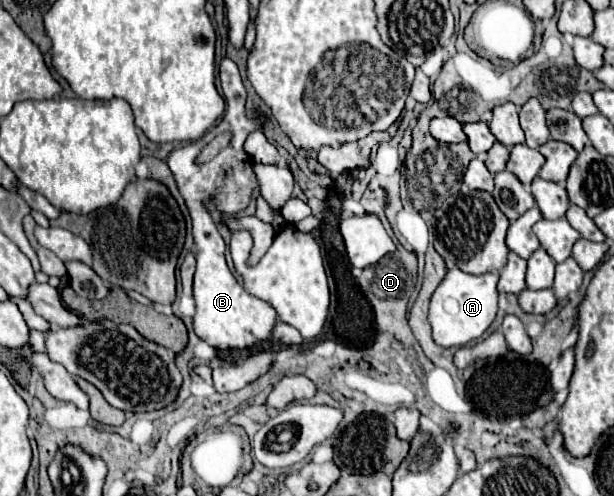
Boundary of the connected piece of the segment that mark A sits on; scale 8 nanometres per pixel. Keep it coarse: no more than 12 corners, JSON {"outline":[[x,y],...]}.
{"outline":[[449,269],[431,297],[441,347],[479,339],[497,313],[499,273]]}

